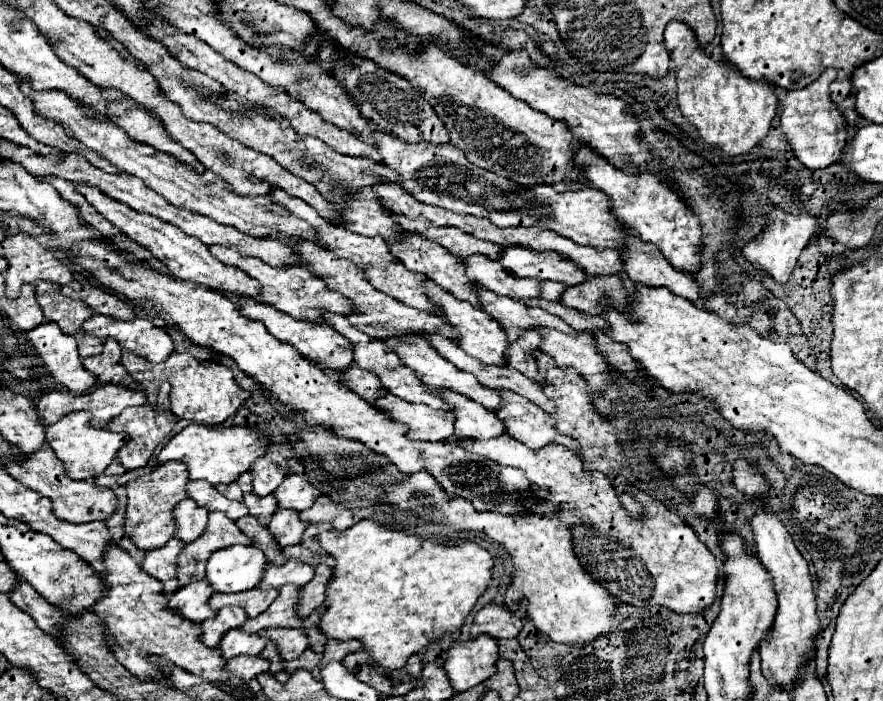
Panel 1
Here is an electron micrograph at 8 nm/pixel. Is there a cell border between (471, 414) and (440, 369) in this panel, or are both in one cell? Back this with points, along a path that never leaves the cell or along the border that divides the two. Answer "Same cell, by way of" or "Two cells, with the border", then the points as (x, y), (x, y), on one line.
Two cells, with the border (438, 390), (447, 389), (457, 392), (457, 394), (462, 394), (478, 402), (487, 410), (497, 413)

